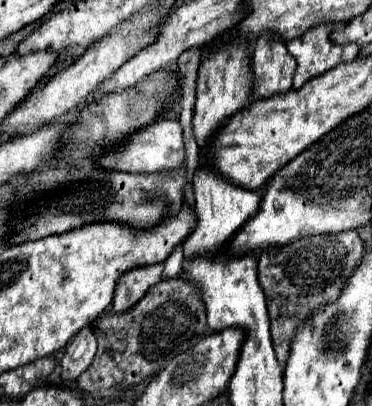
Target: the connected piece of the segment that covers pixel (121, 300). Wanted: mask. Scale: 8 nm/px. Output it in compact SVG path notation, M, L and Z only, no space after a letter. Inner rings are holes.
M164 262L146 268L132 268L130 272L124 272L124 276L118 278L116 284L114 302L112 302L114 312L126 312L128 308L132 308L148 292L150 286L162 280L162 270L164 270Z

